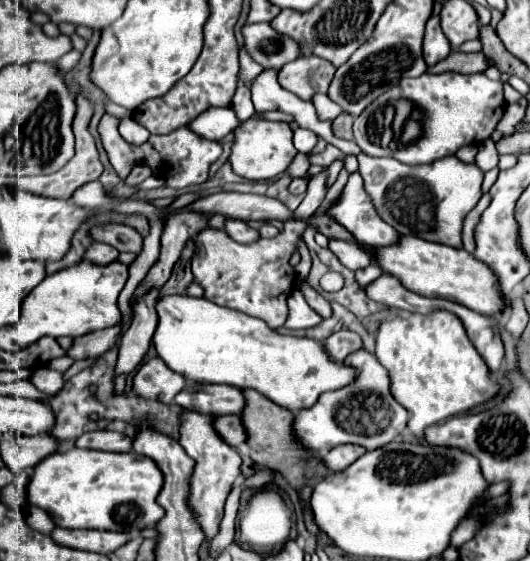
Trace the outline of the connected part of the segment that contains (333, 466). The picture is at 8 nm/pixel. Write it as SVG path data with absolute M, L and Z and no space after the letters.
M342 444L342 446L332 448L328 454L324 454L322 462L330 472L340 472L340 470L348 468L354 460L358 460L364 452L366 452L366 448L362 448L362 446Z

